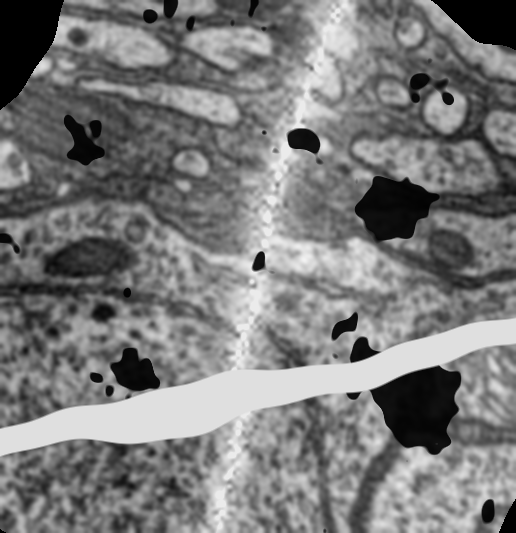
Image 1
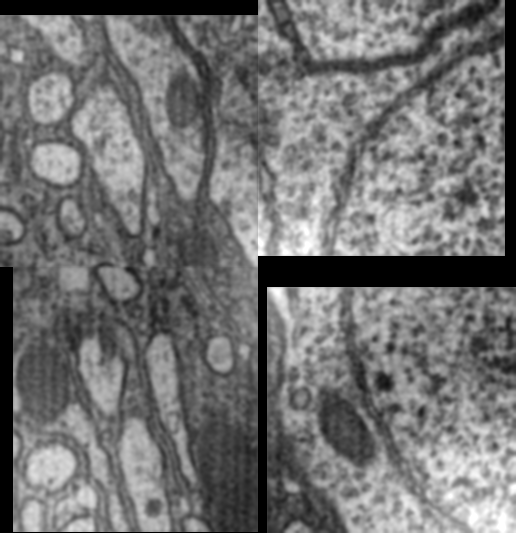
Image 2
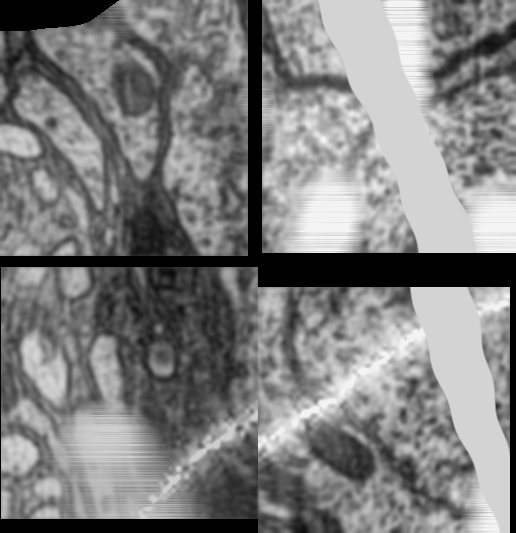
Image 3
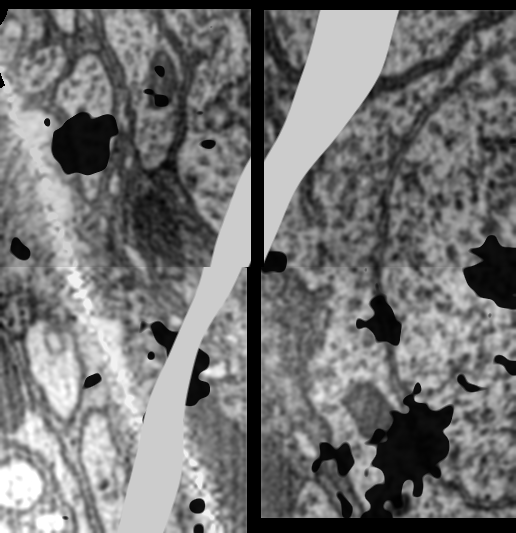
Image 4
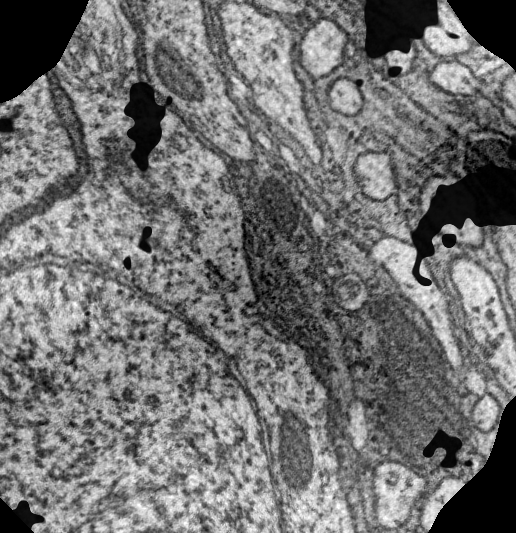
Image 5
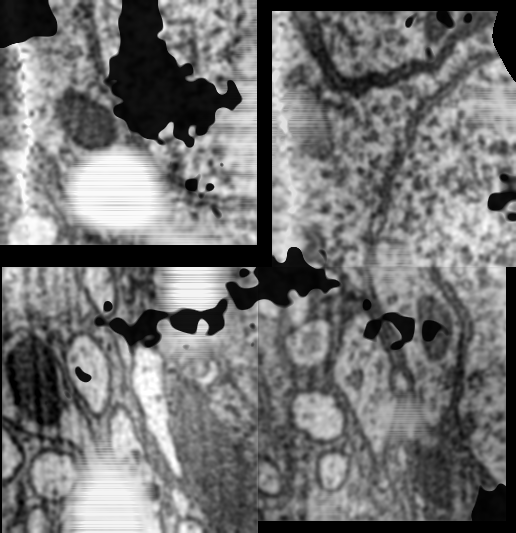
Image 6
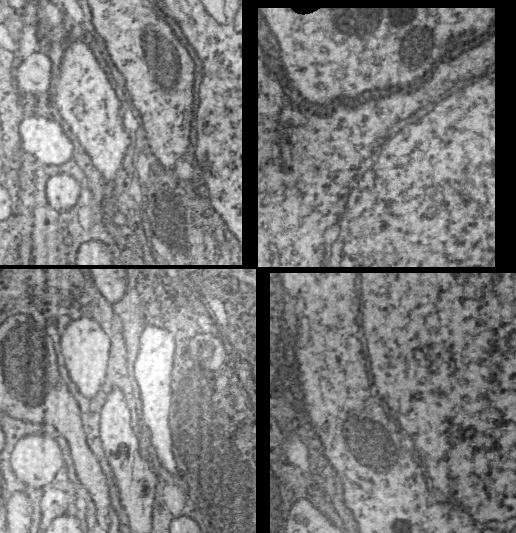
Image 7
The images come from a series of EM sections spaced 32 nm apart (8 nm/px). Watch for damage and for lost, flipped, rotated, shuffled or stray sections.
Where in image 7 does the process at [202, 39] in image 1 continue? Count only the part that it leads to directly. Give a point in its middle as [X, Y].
[85, 347]

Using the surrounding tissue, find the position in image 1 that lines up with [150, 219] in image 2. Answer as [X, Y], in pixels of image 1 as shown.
[358, 169]

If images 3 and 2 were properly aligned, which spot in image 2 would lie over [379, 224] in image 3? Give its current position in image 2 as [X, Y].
[390, 221]

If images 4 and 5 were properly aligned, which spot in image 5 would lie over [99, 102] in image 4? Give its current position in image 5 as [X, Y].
[252, 61]

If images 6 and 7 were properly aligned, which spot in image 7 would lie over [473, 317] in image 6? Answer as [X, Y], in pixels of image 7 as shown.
[202, 57]

